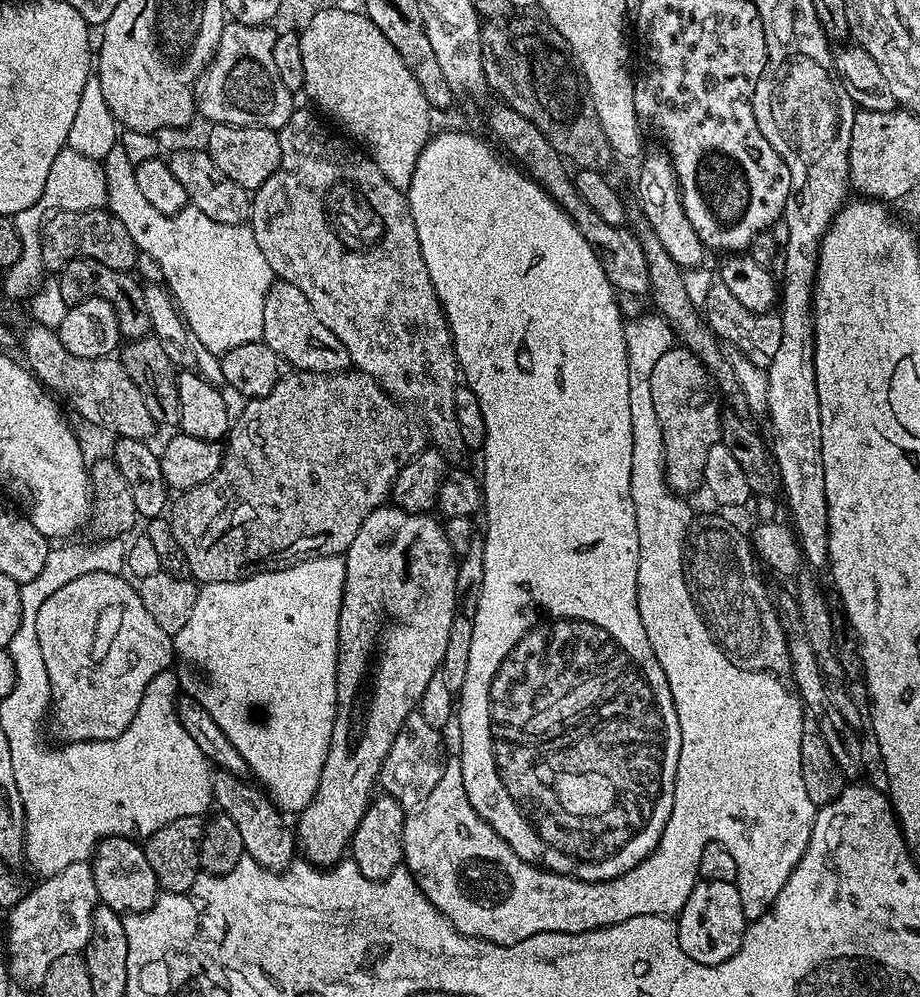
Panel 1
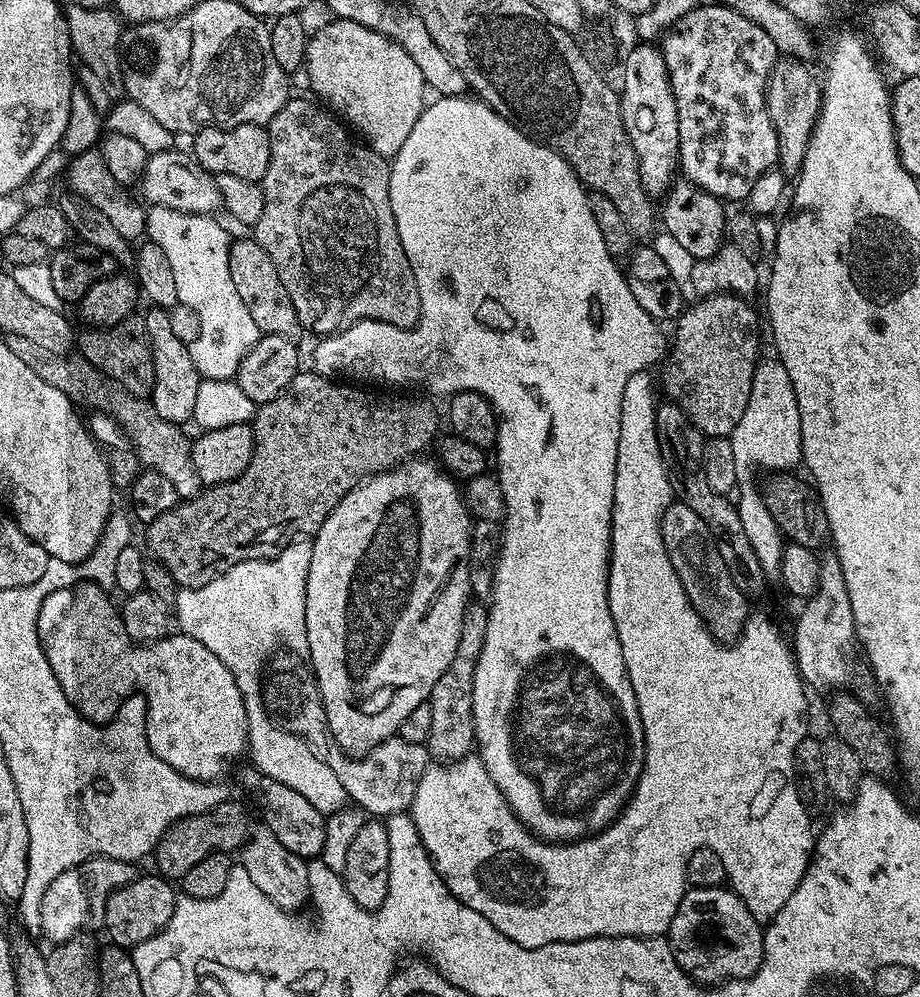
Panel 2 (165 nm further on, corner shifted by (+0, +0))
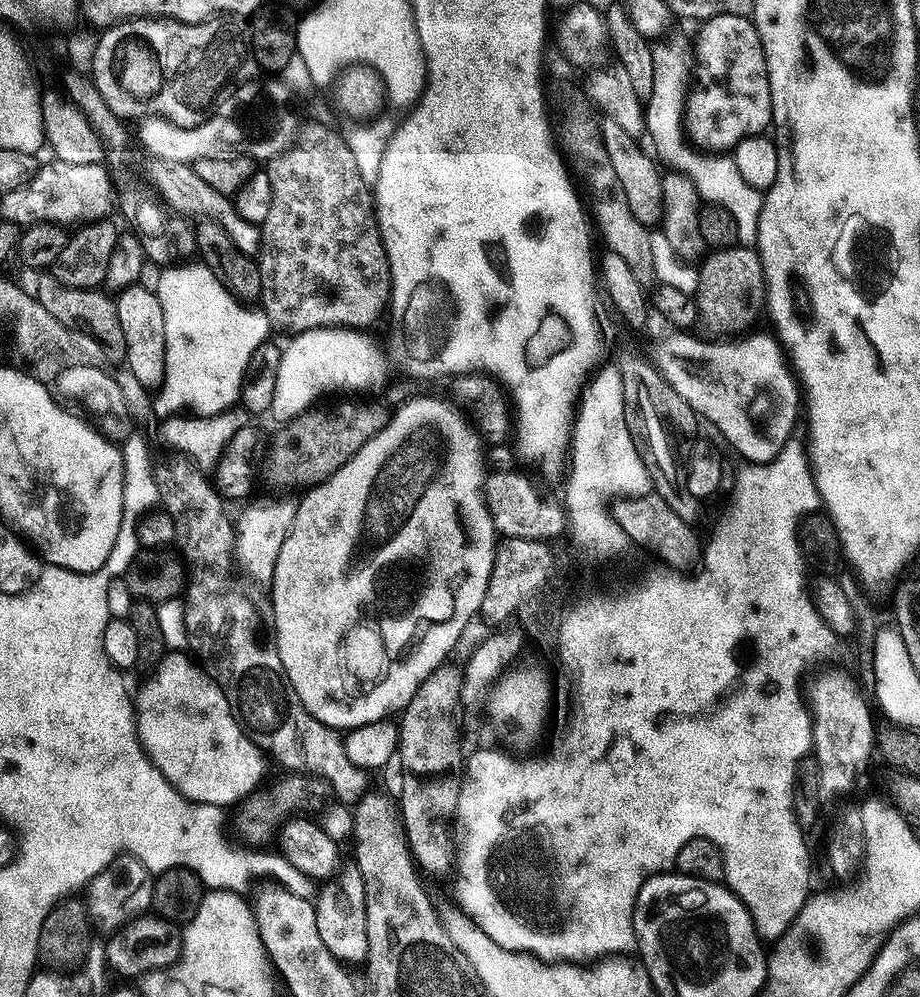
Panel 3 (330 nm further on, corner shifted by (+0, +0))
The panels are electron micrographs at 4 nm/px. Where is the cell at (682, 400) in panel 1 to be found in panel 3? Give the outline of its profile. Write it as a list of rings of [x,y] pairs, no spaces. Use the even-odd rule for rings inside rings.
[[[737,246],[735,248],[722,248],[711,254],[713,256],[708,257],[704,265],[699,265],[698,268],[700,281],[694,293],[698,320],[701,325],[704,323],[713,332],[713,334],[711,333],[713,337],[736,338],[747,333],[751,329],[748,327],[759,318],[760,312],[762,316],[766,308],[766,289],[760,253],[756,251],[755,247]]]

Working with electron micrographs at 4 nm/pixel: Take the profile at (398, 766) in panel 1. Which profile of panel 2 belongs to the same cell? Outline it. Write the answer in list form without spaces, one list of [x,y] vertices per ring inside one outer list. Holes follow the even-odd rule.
[[[397,734],[359,758],[350,758],[340,748],[332,748],[328,765],[330,770],[336,768],[334,775],[342,782],[351,803],[353,800],[358,807],[365,808],[369,817],[387,818],[411,809],[418,782],[422,782],[422,774],[430,766],[430,753],[425,745],[406,742]]]

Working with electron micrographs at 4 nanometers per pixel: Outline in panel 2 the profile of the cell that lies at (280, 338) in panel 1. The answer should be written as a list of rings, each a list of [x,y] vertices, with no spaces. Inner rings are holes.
[[[233,239],[230,250],[230,278],[234,278],[238,298],[246,302],[246,310],[250,310],[250,318],[254,318],[260,333],[291,337],[292,331],[300,328],[300,319],[296,317],[294,302],[290,302],[290,294],[286,294],[286,286],[282,286],[282,278],[278,278],[278,270],[274,270],[270,254],[262,250],[256,239]]]

